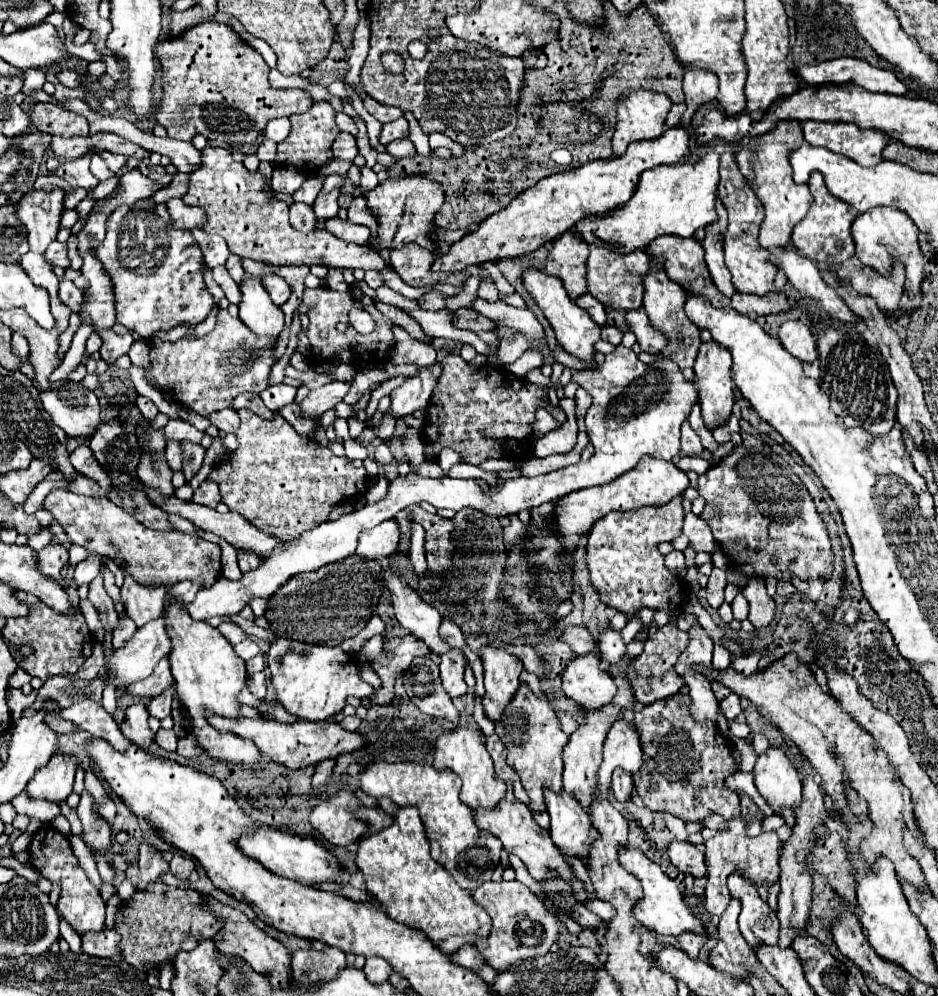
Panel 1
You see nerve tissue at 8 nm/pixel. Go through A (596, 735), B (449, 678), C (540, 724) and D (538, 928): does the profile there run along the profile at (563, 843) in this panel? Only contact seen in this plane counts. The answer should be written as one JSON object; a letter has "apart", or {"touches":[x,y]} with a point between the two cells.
{"A":{"touches":[576,800]},"B":"apart","C":{"touches":[544,796]},"D":"apart"}

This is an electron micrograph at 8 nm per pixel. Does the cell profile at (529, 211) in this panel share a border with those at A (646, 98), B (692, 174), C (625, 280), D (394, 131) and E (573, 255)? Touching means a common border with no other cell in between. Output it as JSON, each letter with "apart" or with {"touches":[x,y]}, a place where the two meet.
{"A":{"touches":[637,141]},"B":{"touches":[632,194]},"C":"apart","D":"apart","E":{"touches":[561,235]}}

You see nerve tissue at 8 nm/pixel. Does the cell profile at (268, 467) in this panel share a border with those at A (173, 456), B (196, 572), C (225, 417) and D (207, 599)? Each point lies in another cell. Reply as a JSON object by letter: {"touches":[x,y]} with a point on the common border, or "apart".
{"A":"apart","B":"apart","C":{"touches":[239,421]},"D":{"touches":[305,531]}}

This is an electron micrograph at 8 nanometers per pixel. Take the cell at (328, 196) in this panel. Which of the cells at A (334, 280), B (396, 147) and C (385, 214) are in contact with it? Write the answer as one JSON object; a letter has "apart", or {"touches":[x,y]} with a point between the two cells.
{"A":"apart","B":"apart","C":"apart"}

